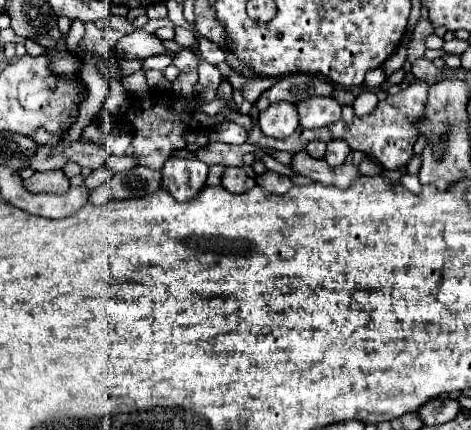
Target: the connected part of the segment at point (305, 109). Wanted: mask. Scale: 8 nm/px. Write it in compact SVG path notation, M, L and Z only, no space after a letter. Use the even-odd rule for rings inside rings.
M332 96L308 98L304 102L298 102L296 108L300 112L300 124L304 128L324 128L340 120L340 104Z

